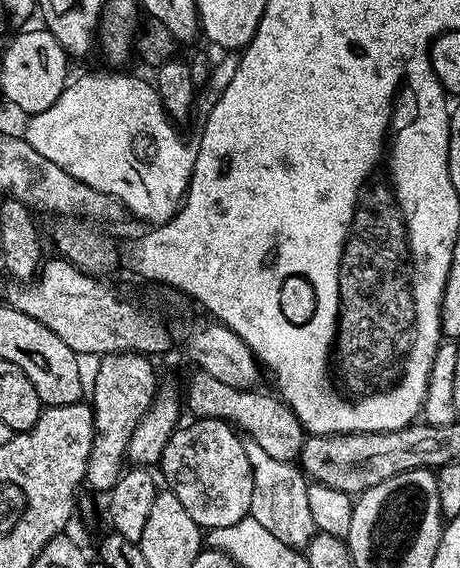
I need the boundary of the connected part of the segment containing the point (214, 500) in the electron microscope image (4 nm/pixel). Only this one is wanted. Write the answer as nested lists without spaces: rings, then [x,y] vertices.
[[[195,418],[169,436],[169,444],[165,444],[157,463],[158,469],[163,469],[166,489],[175,493],[185,512],[189,512],[201,528],[237,524],[237,520],[250,515],[253,468],[243,444],[244,439],[235,427],[219,418]]]

